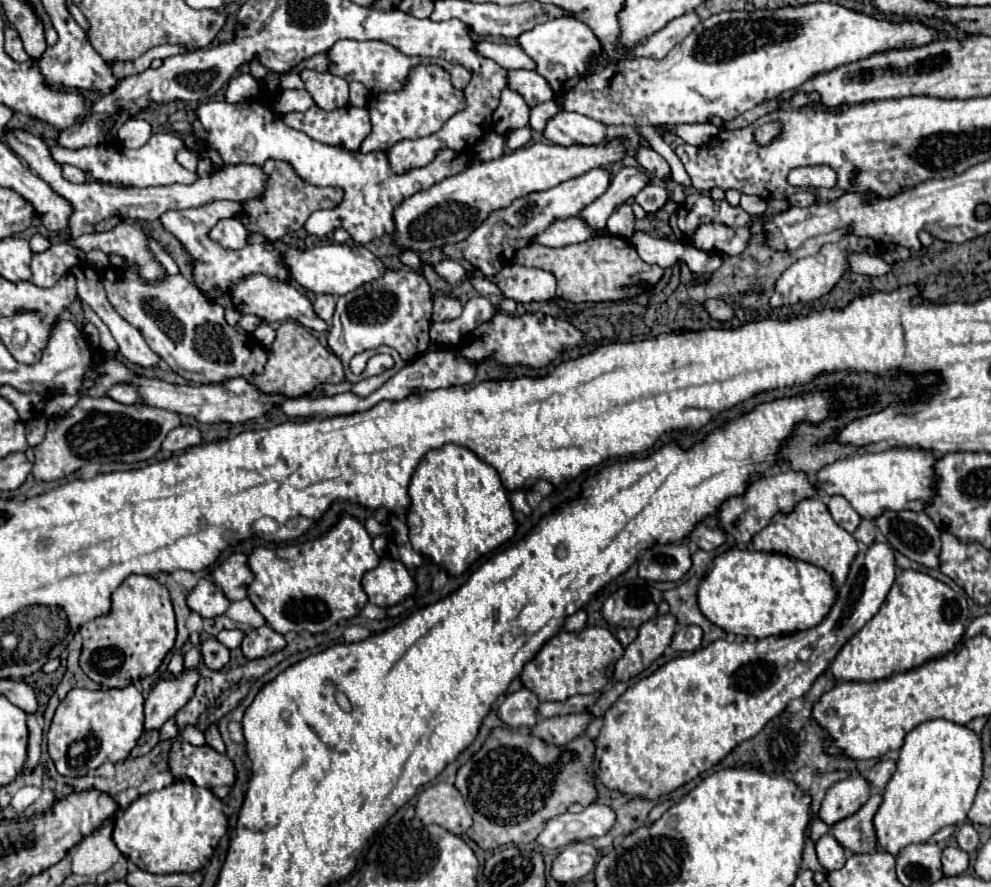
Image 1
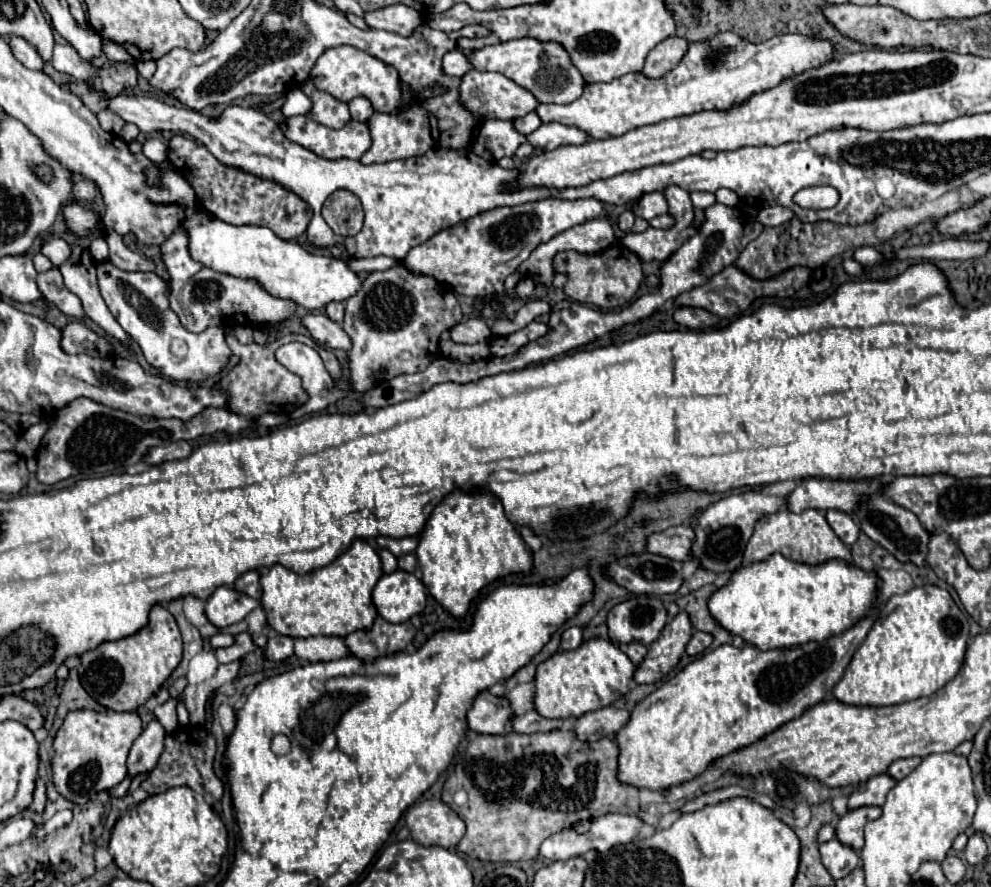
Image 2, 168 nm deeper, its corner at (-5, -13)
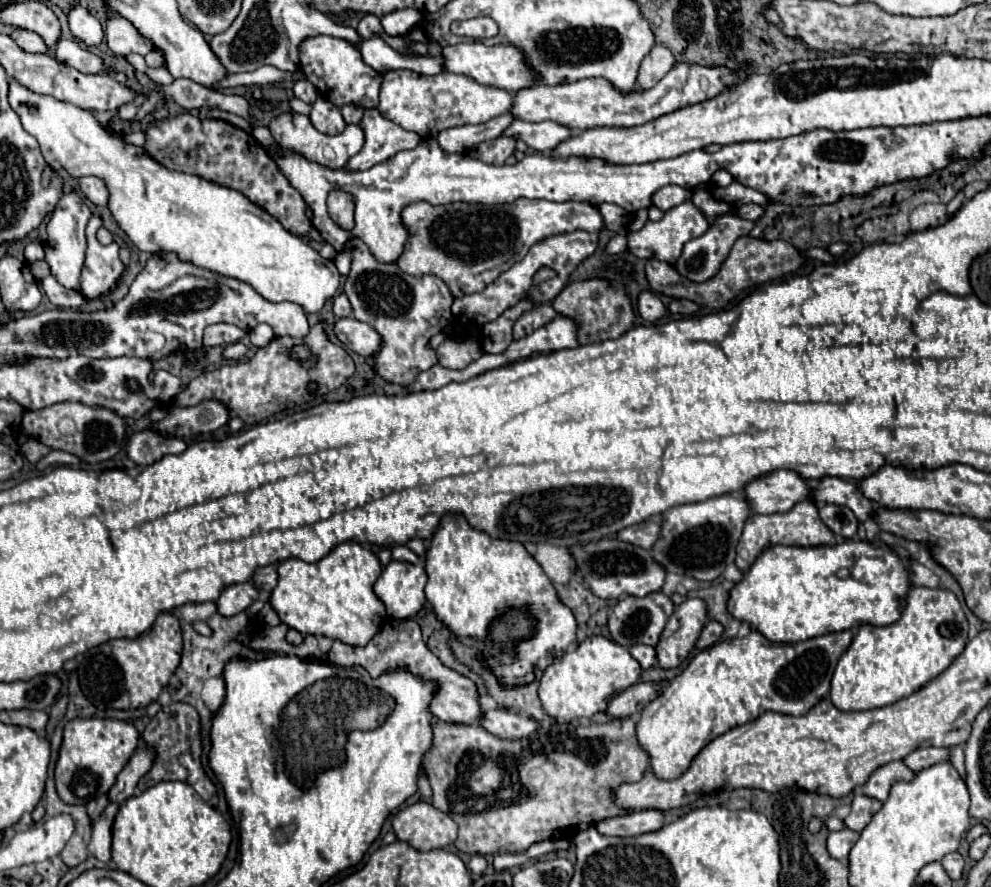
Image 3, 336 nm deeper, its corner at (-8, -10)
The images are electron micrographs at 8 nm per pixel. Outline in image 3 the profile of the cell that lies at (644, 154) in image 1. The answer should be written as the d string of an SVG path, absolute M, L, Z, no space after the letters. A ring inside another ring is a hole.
M690 200L670 208L662 220L658 222L648 222L646 226L642 226L642 230L638 232L630 232L628 234L628 250L636 256L636 258L656 258L656 260L662 260L662 262L668 262L668 264L674 264L680 254L682 254L682 248L688 240L692 238L698 238L702 236L706 230L708 230L708 220L706 216L702 216L702 212L698 212L698 208L694 208L694 204L690 204Z

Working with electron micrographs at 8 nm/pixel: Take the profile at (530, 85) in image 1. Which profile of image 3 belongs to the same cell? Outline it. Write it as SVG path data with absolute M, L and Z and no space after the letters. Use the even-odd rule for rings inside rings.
M392 70L382 76L378 112L400 124L404 130L416 132L420 138L436 138L442 130L464 126L464 124L484 124L500 114L506 114L512 104L512 94L502 92L500 88L486 88L474 84L468 76L440 72L436 76L422 76L410 70ZM440 92L446 96L438 102Z

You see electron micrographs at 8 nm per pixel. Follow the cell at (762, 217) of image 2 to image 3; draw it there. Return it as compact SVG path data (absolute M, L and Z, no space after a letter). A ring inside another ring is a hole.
M744 204L744 206L740 206L738 210L736 210L736 214L740 216L740 218L746 218L746 220L758 220L758 216L762 216L762 212L764 212L764 208L762 206L758 206L758 204Z

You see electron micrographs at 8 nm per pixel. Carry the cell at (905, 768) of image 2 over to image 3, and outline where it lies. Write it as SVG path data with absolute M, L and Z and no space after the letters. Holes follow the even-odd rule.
M916 748L910 756L904 758L904 762L910 770L920 772L938 762L950 762L950 750L948 748Z

